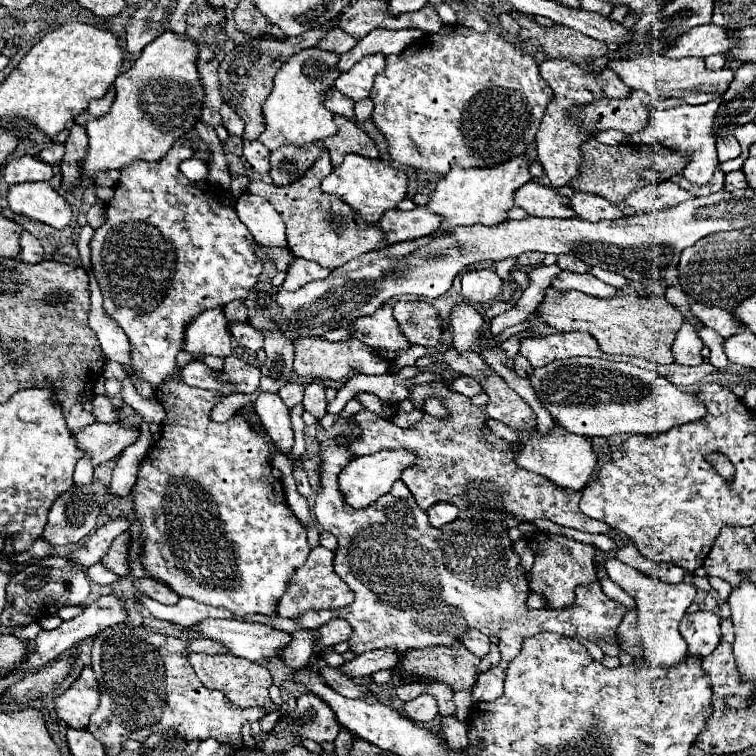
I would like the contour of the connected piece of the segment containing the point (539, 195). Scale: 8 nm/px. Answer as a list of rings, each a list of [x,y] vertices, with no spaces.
[[[530,181],[516,191],[514,203],[522,207],[528,215],[534,215],[534,217],[556,217],[556,219],[574,217],[574,211],[570,211],[568,197],[536,181]]]

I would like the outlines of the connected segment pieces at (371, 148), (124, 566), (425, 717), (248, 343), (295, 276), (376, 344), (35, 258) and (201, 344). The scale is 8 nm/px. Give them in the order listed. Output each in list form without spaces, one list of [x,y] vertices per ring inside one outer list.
[[[336,115],[334,123],[338,127],[338,133],[330,139],[324,139],[324,147],[328,149],[332,157],[332,165],[338,167],[348,153],[358,153],[368,159],[378,159],[378,149],[372,143],[372,139],[350,119]]]
[[[122,533],[118,535],[118,539],[114,539],[114,543],[110,545],[108,553],[102,557],[102,565],[108,567],[110,571],[114,571],[116,575],[128,575],[128,535]]]
[[[420,695],[420,697],[404,703],[404,713],[414,723],[428,723],[438,715],[436,699],[432,695]]]
[[[232,323],[230,333],[232,333],[232,337],[236,337],[240,347],[246,347],[246,349],[252,349],[252,351],[260,351],[264,337],[262,337],[260,331],[252,329],[248,323]]]
[[[294,259],[292,265],[288,267],[288,277],[282,283],[282,289],[286,291],[296,291],[300,287],[304,287],[306,281],[320,281],[324,277],[328,277],[328,269],[312,263],[312,261],[304,261],[304,259]]]
[[[388,303],[382,305],[374,315],[356,319],[354,327],[356,331],[350,337],[364,341],[372,349],[376,349],[384,359],[394,359],[410,347],[398,327],[398,321],[392,315],[392,305]]]
[[[28,231],[20,233],[20,255],[18,255],[18,259],[24,263],[40,263],[42,261],[40,241],[34,235],[30,235]]]
[[[208,309],[198,315],[186,329],[186,351],[194,355],[230,355],[230,335],[222,309]]]

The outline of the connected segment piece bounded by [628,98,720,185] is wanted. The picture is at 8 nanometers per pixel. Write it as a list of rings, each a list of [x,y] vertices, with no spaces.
[[[667,98],[664,101],[652,101],[650,108],[650,121],[648,125],[634,133],[628,135],[628,141],[634,145],[662,145],[668,147],[676,153],[682,153],[688,157],[688,163],[682,171],[682,175],[690,181],[690,183],[708,183],[714,175],[714,171],[718,169],[718,157],[716,157],[716,139],[712,135],[712,125],[714,125],[714,115],[718,109],[720,99],[710,101],[710,103],[702,103],[702,105],[688,105],[678,98]]]

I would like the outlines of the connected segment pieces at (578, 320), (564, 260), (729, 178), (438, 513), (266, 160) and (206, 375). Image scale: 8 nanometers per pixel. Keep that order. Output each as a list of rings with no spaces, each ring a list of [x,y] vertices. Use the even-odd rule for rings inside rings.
[[[554,287],[546,289],[544,301],[538,305],[536,315],[558,331],[588,331],[600,345],[604,353],[644,357],[654,363],[674,363],[672,343],[684,321],[680,311],[668,303],[664,297],[638,299],[630,295],[614,295],[608,299],[588,297],[580,291],[558,291]]]
[[[558,255],[558,261],[556,261],[556,265],[558,265],[560,269],[574,271],[574,273],[588,273],[588,271],[590,271],[590,267],[588,267],[584,261],[576,259],[574,255]]]
[[[734,171],[734,173],[728,173],[726,175],[726,183],[724,183],[724,189],[726,191],[732,191],[732,189],[744,189],[748,187],[746,183],[746,177],[742,171]]]
[[[436,503],[428,509],[428,519],[432,523],[432,527],[442,527],[450,521],[454,521],[458,517],[458,507],[450,505],[450,503]]]
[[[260,141],[244,143],[242,163],[244,163],[246,169],[264,175],[264,173],[270,171],[270,151]]]
[[[192,361],[192,363],[188,363],[188,365],[182,369],[182,375],[184,375],[184,381],[186,381],[188,385],[200,387],[200,389],[212,389],[212,391],[220,391],[220,393],[222,393],[222,387],[220,387],[218,381],[212,377],[212,369],[208,369],[202,361]]]

